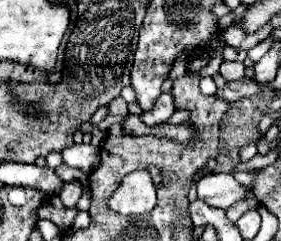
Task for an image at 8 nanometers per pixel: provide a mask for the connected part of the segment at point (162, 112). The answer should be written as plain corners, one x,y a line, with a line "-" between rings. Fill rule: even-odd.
165,92
165,94
161,94
161,96
157,98
153,110
143,112
139,118
141,118
147,126
155,126
155,124
161,124
161,122
169,120
173,112
175,112
175,108
173,108
173,100
171,100
171,92

